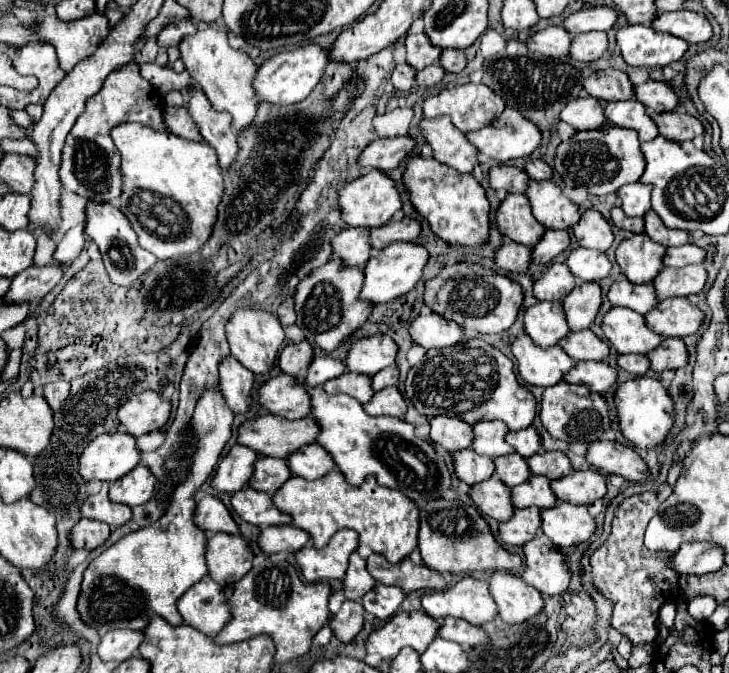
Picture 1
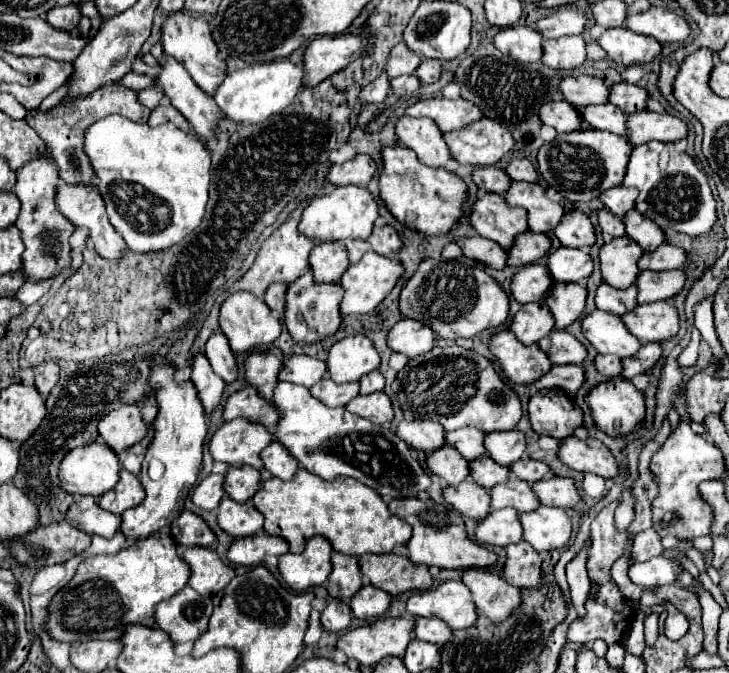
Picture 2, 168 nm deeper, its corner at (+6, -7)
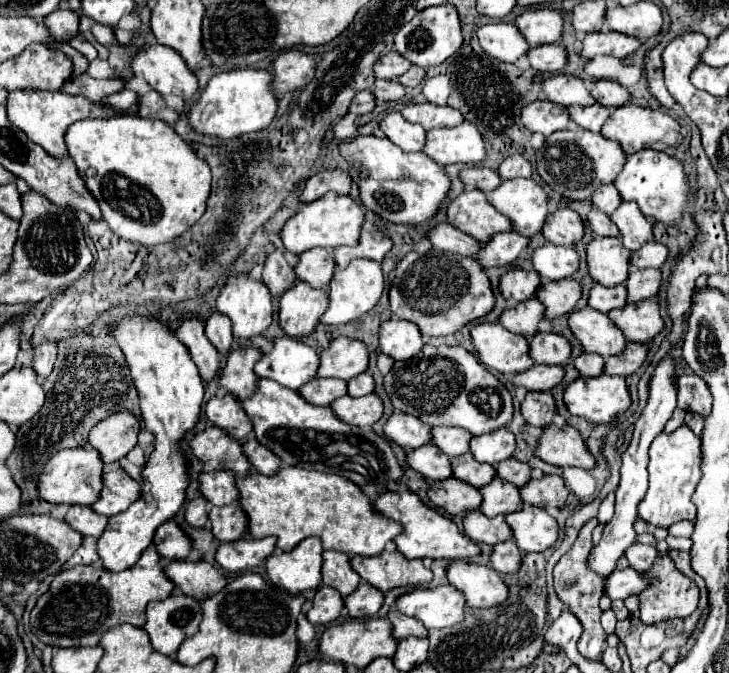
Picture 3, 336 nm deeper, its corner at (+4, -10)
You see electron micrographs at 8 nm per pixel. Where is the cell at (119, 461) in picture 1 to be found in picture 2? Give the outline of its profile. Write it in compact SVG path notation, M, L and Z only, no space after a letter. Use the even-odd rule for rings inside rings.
M92 442L86 446L72 448L62 458L62 462L58 466L58 482L60 482L60 488L72 496L90 494L90 496L98 498L118 482L118 472L120 472L118 456L104 442Z

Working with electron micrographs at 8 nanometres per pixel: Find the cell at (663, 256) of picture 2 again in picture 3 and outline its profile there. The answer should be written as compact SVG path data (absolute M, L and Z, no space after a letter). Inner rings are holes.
M656 241L646 243L640 251L634 251L630 257L630 263L636 265L638 269L646 269L648 265L664 265L668 259L668 247Z

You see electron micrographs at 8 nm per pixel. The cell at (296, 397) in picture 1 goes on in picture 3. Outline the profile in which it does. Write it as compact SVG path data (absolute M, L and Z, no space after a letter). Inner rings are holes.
M216 395L206 403L206 415L208 421L214 425L226 429L232 437L244 441L254 429L250 427L250 417L246 411L242 411L242 403L234 399L234 395Z

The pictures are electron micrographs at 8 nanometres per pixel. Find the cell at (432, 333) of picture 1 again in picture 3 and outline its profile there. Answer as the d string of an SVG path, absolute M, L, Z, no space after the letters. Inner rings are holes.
M390 319L380 325L380 349L396 361L412 359L424 347L422 333L410 321Z

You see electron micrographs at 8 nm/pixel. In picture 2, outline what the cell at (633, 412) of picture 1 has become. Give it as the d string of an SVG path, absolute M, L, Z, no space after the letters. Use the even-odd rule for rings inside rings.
M612 378L608 382L600 382L596 386L592 386L588 390L588 394L584 396L588 408L590 408L590 414L592 414L592 420L594 424L606 432L608 436L628 436L630 432L634 432L642 418L644 418L644 412L646 412L646 406L644 406L644 396L642 392L630 382L630 380L624 380L624 378Z

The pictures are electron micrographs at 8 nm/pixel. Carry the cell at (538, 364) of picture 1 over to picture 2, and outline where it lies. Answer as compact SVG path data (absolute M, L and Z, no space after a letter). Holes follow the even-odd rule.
M498 330L490 338L490 352L498 360L504 376L516 384L534 384L552 366L538 344L526 346L510 330Z

